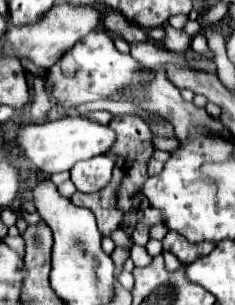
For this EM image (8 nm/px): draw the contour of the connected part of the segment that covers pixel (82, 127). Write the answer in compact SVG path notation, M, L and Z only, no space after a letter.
M66 116L44 124L30 124L18 132L18 146L34 162L34 166L46 174L70 170L76 162L98 154L112 154L114 142L116 132L110 126L102 126L84 116Z

